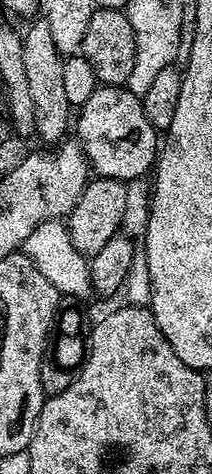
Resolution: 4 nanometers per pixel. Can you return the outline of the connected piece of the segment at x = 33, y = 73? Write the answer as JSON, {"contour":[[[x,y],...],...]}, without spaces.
{"contour":[[[45,20],[33,21],[28,31],[23,31],[22,60],[26,63],[26,76],[30,79],[30,93],[34,99],[35,137],[44,142],[59,144],[65,141],[70,123],[74,118],[74,108],[70,100],[66,100],[63,68],[65,55],[61,54],[58,44],[54,44],[54,35],[50,32],[50,24]]]}

